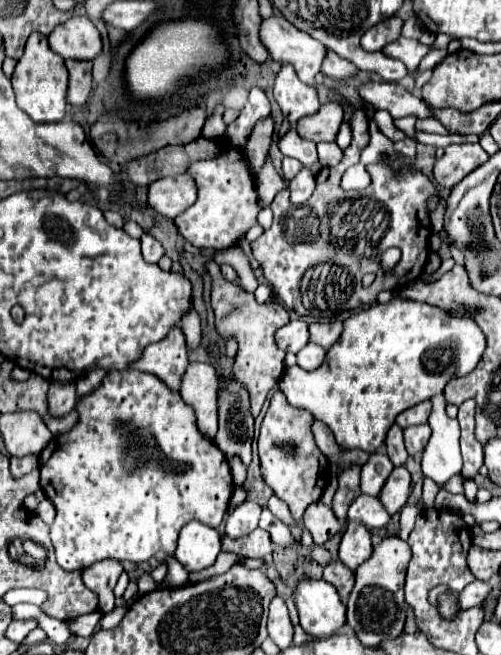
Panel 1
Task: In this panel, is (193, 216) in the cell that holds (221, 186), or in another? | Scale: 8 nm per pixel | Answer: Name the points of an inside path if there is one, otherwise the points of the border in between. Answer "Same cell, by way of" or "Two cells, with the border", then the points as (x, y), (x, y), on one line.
Same cell, by way of (208, 197)

